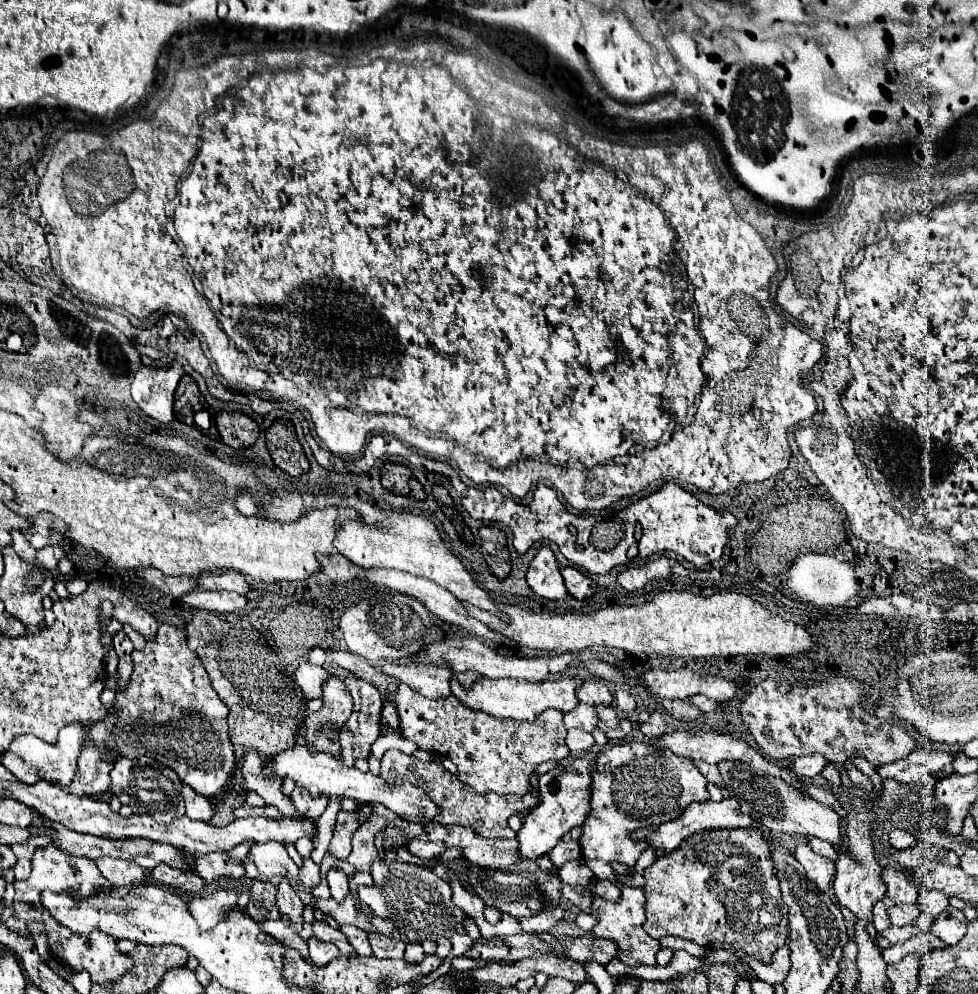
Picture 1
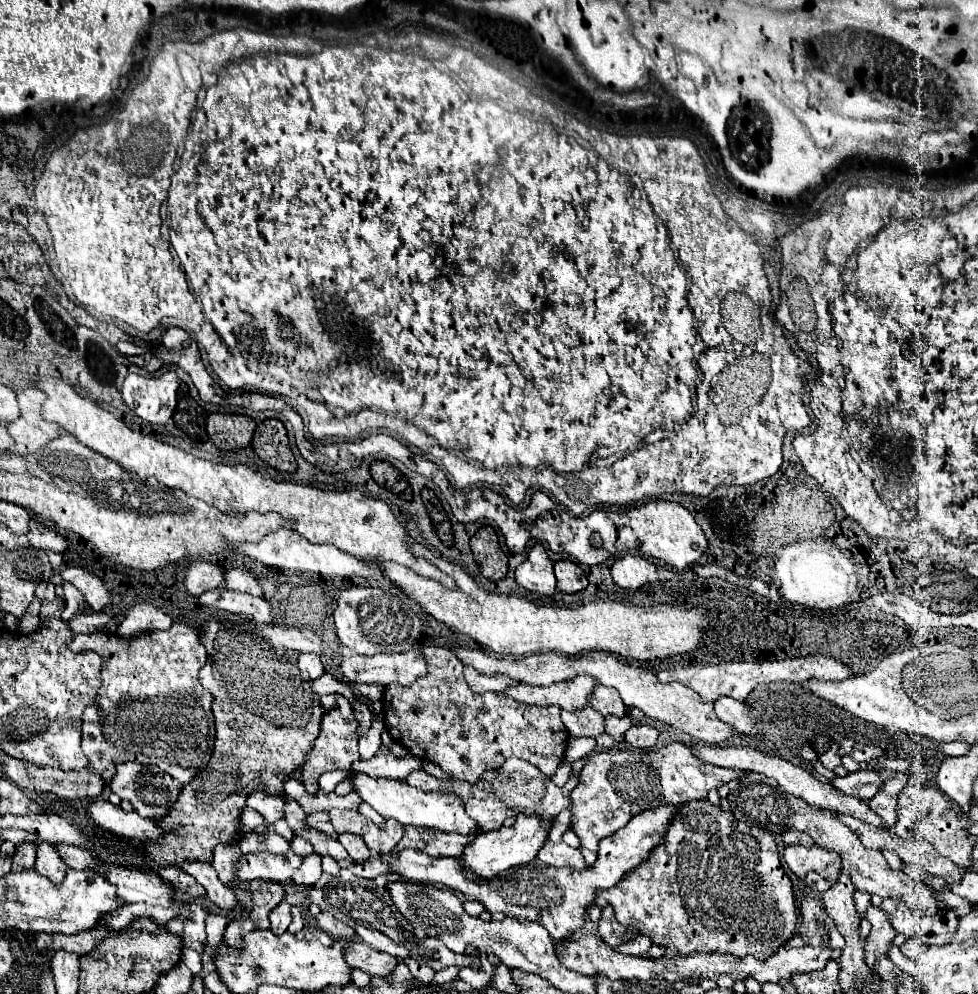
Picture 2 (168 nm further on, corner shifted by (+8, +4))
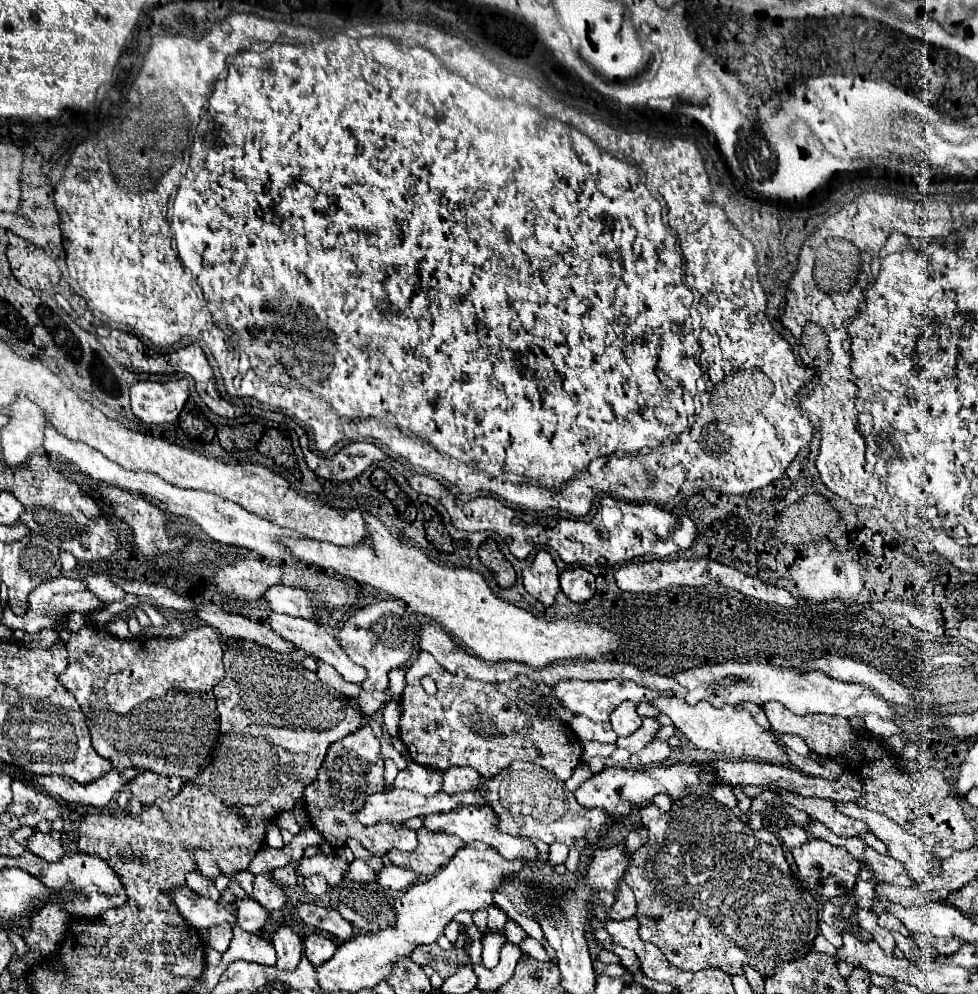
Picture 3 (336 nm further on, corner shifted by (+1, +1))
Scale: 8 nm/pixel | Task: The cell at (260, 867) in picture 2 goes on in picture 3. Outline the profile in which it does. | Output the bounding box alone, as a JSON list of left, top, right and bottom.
[295,856,347,884]

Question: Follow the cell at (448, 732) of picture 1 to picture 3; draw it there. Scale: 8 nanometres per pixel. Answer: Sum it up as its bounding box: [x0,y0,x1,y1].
[399,652,581,780]

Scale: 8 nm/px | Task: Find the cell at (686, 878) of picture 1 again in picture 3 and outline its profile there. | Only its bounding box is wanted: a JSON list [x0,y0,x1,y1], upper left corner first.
[625,796,819,976]

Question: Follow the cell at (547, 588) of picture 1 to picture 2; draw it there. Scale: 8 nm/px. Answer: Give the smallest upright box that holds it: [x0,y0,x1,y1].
[516,543,556,595]

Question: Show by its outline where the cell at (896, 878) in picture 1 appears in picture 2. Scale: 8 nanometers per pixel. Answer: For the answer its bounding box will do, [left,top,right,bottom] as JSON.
[880,899,918,937]

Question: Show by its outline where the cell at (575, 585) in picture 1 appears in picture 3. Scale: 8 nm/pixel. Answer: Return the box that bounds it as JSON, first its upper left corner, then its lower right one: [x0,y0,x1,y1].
[559,566,595,602]

